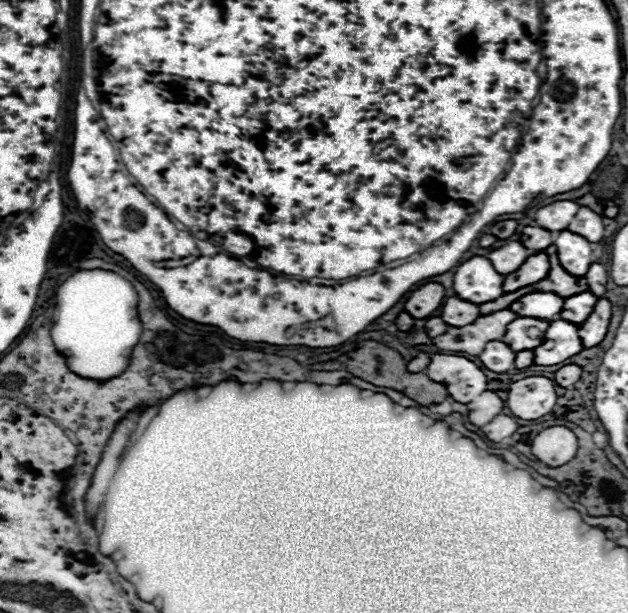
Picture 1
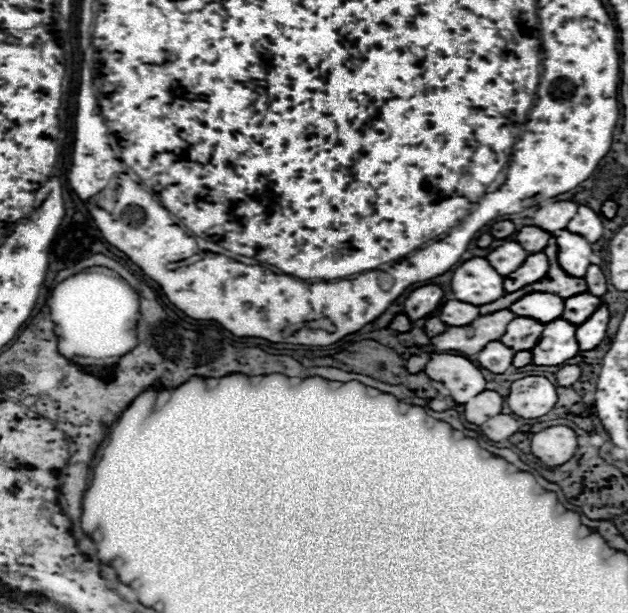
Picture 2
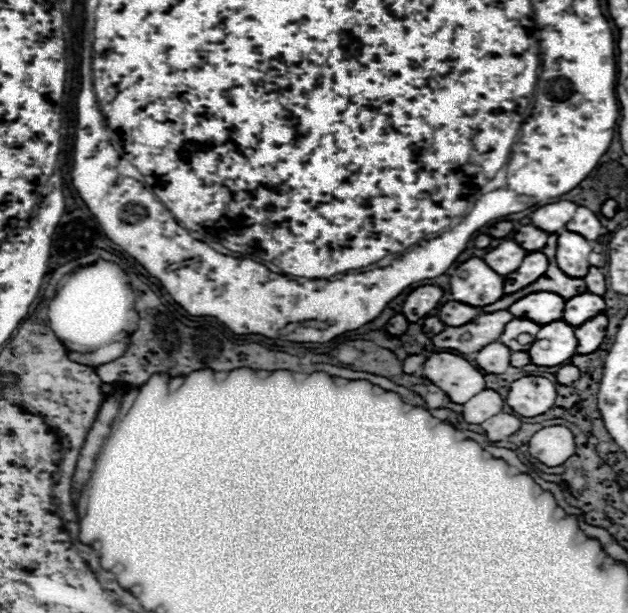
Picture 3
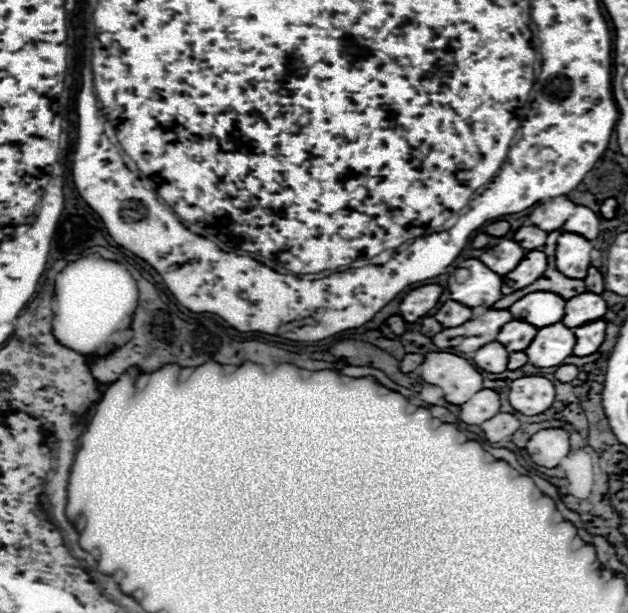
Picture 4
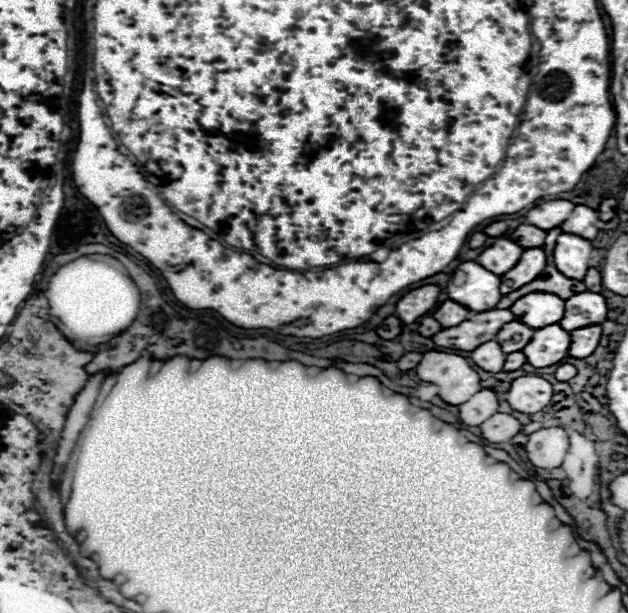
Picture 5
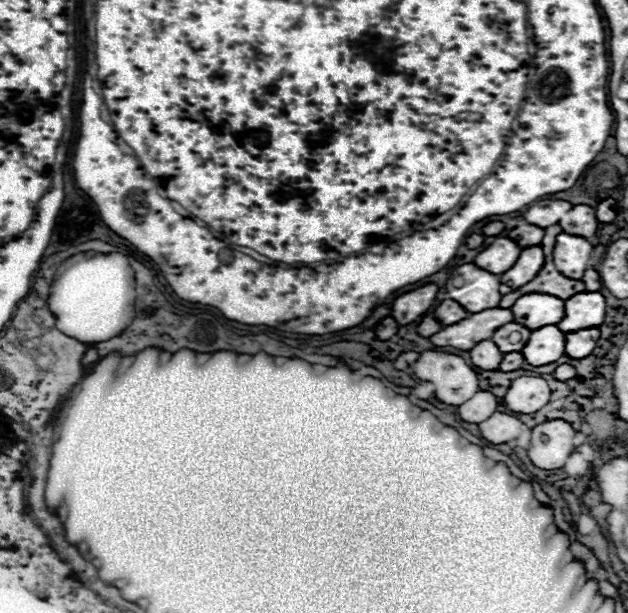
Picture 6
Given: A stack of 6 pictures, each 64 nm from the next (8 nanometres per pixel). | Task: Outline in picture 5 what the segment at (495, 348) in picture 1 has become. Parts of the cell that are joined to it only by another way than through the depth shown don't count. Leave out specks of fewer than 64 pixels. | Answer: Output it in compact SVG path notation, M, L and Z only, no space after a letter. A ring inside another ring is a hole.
M490 340L472 350L472 362L486 372L502 372L506 354L500 350L500 344Z

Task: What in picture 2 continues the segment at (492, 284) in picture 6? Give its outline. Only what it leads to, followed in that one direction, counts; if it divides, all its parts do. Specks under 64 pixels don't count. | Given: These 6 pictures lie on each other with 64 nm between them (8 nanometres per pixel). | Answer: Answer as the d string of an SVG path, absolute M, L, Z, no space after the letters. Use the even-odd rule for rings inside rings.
M472 258L460 264L452 274L452 292L456 300L468 304L490 304L502 298L502 276L488 264L486 258Z

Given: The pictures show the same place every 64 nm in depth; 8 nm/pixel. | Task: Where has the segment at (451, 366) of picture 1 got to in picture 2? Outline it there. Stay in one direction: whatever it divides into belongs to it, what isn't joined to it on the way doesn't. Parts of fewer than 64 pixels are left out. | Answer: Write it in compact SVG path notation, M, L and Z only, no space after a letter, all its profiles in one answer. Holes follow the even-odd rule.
M432 354L424 368L424 374L440 382L458 404L466 404L468 400L472 400L472 396L486 390L482 372L462 356Z

